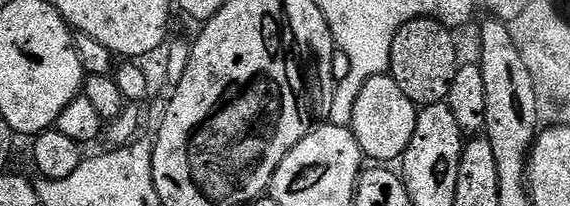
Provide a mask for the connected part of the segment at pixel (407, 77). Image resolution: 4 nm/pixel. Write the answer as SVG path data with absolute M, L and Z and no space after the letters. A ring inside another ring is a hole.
M418 18L406 22L393 40L389 73L393 80L397 80L401 92L420 108L446 102L449 96L449 84L453 84L453 76L457 76L460 68L451 33L437 20Z

